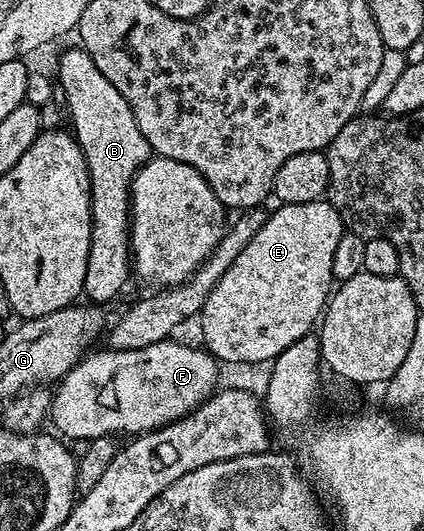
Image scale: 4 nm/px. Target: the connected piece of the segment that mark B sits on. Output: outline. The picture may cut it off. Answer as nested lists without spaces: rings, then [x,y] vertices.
[[[83,48],[65,50],[58,59],[55,77],[64,89],[68,114],[72,117],[71,133],[82,148],[86,168],[90,172],[90,256],[86,260],[83,297],[92,304],[105,304],[124,290],[130,278],[132,249],[130,219],[132,216],[132,181],[138,171],[153,157],[138,120],[126,104],[122,92],[98,72],[98,64],[90,60]]]

